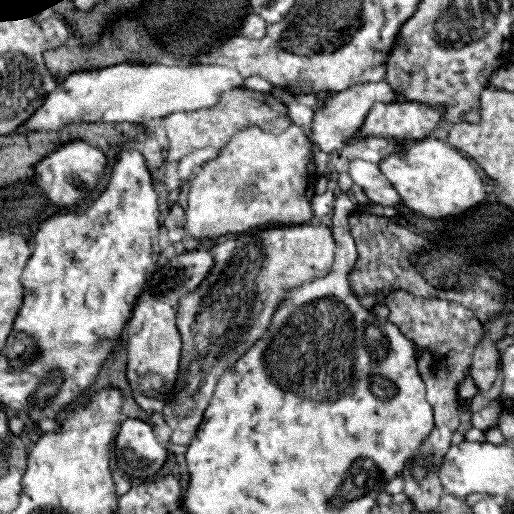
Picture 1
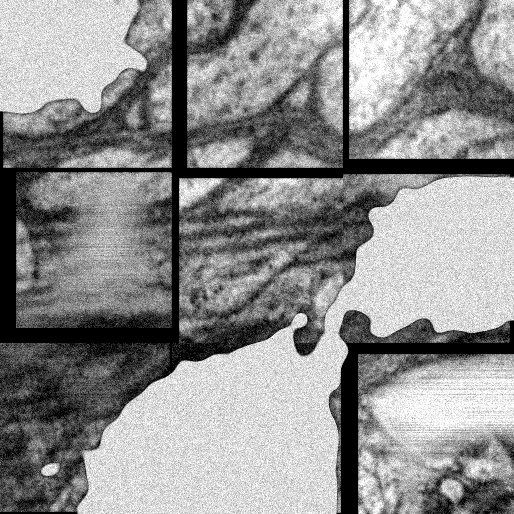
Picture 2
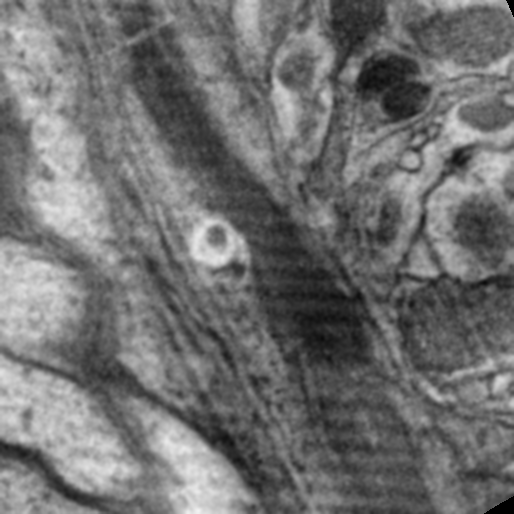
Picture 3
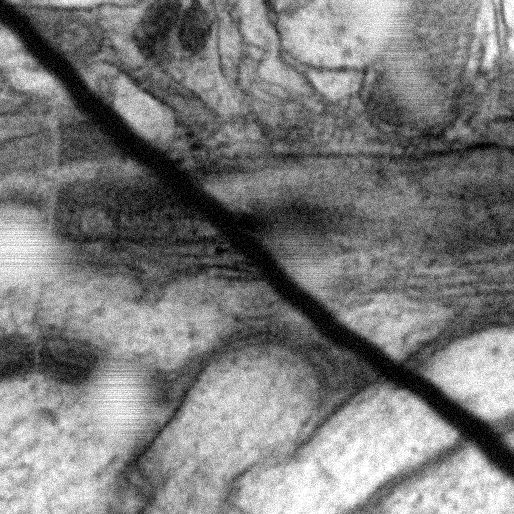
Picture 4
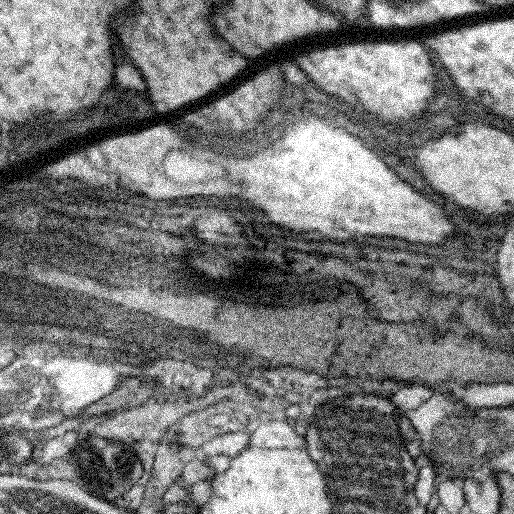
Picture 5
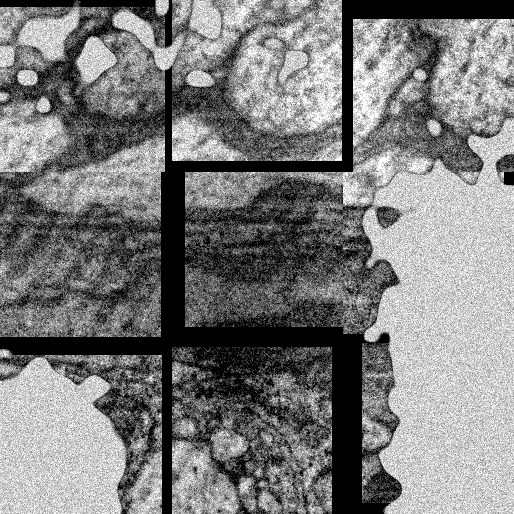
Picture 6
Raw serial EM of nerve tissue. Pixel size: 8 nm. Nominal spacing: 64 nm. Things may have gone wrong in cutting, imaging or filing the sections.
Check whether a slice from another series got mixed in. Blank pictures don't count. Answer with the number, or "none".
1

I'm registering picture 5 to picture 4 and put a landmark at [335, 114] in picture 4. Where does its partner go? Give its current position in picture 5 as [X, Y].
[283, 402]

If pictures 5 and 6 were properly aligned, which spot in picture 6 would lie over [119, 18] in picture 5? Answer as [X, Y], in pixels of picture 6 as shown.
[436, 30]

